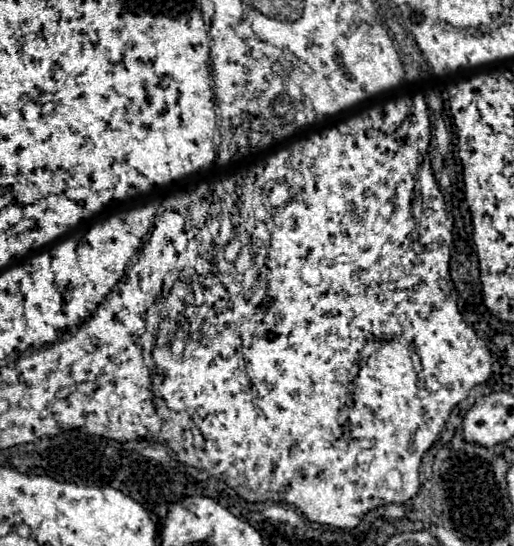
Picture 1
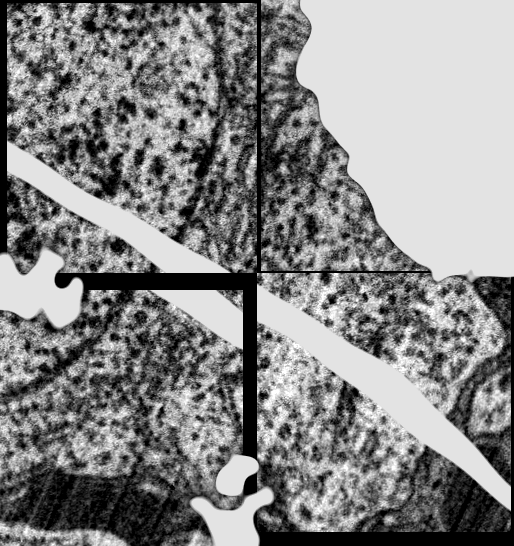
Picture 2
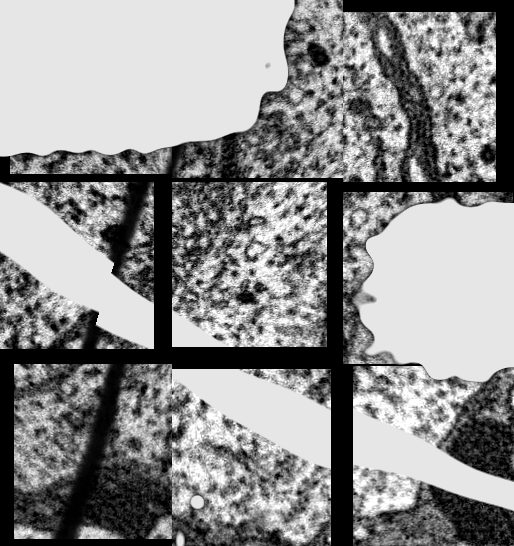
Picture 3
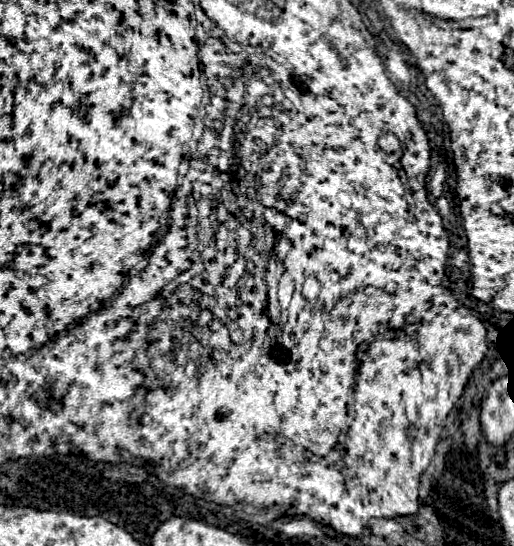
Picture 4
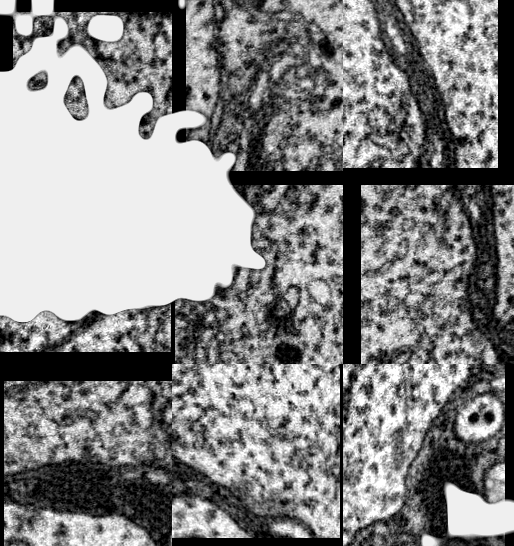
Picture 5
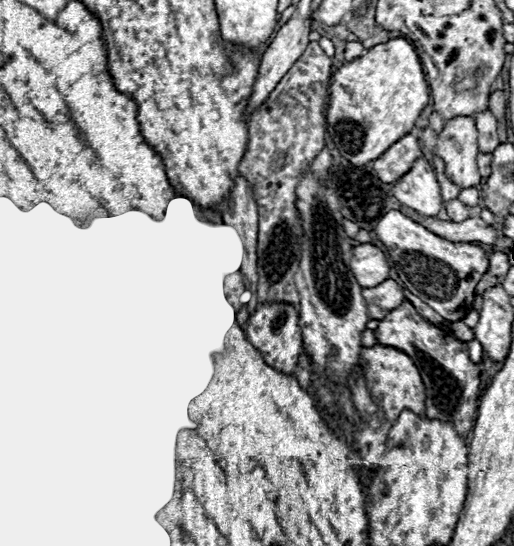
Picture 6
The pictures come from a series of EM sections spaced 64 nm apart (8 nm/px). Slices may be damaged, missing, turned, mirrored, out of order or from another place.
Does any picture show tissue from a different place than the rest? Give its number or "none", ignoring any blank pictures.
6

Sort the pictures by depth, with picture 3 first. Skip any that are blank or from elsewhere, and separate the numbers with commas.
3, 4, 5, 1, 2

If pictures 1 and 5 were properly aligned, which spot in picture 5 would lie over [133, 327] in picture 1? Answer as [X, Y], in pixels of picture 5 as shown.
[140, 330]

